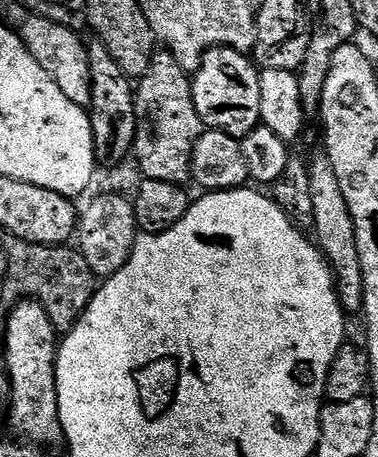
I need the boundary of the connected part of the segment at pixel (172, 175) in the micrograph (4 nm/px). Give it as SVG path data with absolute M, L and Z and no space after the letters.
M167 52L153 53L146 72L138 79L134 86L136 95L136 141L134 143L134 159L140 165L143 177L147 180L169 182L175 186L187 183L192 176L192 153L194 144L200 139L202 123L198 116L198 108L194 108L192 95L192 79L189 71L174 60L174 56Z

